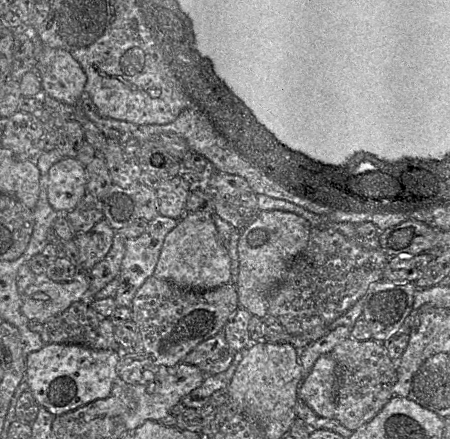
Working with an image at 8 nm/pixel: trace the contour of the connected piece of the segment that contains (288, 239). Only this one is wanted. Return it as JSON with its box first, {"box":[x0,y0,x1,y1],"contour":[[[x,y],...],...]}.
{"box":[236,211,310,316],"contour":[[[263,211],[244,229],[238,242],[239,272],[236,281],[239,307],[252,316],[268,314],[270,294],[286,277],[294,259],[306,248],[310,224],[300,216],[283,211]]]}

